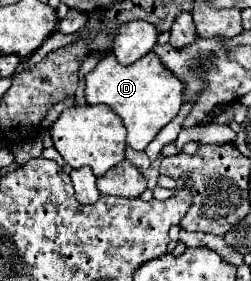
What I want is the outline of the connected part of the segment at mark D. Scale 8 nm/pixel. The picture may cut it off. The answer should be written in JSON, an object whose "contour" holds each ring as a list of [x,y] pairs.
{"contour":[[[151,51],[133,65],[121,65],[113,53],[105,55],[93,71],[85,77],[85,99],[89,105],[107,105],[117,113],[127,129],[127,145],[135,151],[143,151],[157,133],[179,113],[183,105],[185,87],[167,87],[167,69],[161,65],[159,57]]]}

